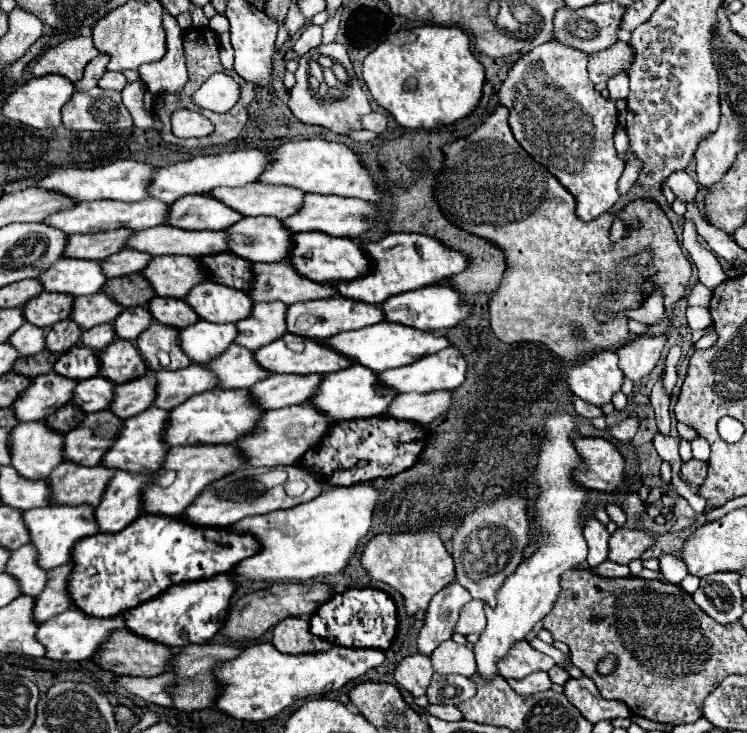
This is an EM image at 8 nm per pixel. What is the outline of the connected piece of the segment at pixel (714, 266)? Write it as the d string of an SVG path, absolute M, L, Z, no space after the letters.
M692 220L684 222L684 234L682 234L682 238L684 238L682 240L684 250L690 254L694 266L698 268L698 280L706 288L714 290L718 284L722 284L726 280L726 272L724 272L720 260L710 250L706 250L706 248L700 246L698 234L696 234L696 226L694 226Z

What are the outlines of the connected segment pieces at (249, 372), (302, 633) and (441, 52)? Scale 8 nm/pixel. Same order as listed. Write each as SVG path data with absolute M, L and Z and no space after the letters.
M232 344L232 348L224 352L224 356L210 360L208 364L204 364L204 368L212 368L212 372L216 372L216 380L220 380L216 388L224 388L224 390L250 388L254 382L270 376L268 372L264 372L264 368L256 364L254 352L238 344Z
M286 618L272 630L274 640L272 644L282 654L312 654L312 652L326 652L332 644L324 638L310 634L310 624L302 618Z
M416 26L392 34L372 50L362 68L374 100L386 108L404 128L434 130L468 116L484 84L484 66L470 50L470 36L456 26Z

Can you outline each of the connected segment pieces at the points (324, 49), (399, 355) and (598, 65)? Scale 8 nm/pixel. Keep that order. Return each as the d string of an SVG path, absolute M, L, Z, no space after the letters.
M332 42L330 44L322 44L318 47L318 51L321 51L321 55L330 57L331 59L337 61L342 64L346 70L348 70L348 74L350 74L350 78L354 76L353 65L349 56L348 48L344 46L344 44L340 44L337 42Z
M374 324L372 328L360 328L360 332L342 332L340 336L332 336L332 340L322 340L328 348L340 352L352 362L358 362L372 372L384 372L388 368L398 368L420 360L422 356L436 354L442 348L448 348L448 340L444 336L434 336L430 332L422 332L416 328L408 328L402 324Z
M616 42L614 46L592 54L588 64L590 80L594 84L600 84L616 76L616 72L626 72L626 64L630 64L632 58L634 58L634 50L630 48L630 44L624 42Z

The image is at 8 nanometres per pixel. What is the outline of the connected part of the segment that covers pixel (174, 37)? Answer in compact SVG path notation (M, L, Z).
M164 12L162 26L166 30L166 54L158 62L150 62L138 68L140 80L146 90L152 94L162 92L180 92L180 88L188 80L186 64L184 64L184 48L182 48L182 28L176 18Z

